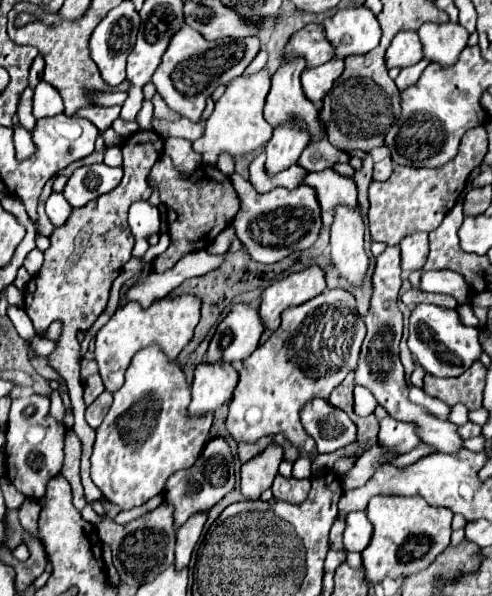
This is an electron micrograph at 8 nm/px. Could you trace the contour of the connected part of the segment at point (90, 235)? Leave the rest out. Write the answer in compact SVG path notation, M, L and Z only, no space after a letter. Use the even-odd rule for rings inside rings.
M136 132L132 136L128 136L124 142L122 142L122 154L124 154L124 178L122 182L108 194L104 196L98 196L96 200L92 200L90 204L82 206L82 208L72 208L72 214L70 218L62 224L62 226L56 226L54 232L50 234L50 248L44 252L44 264L40 268L40 272L26 284L26 290L24 290L24 308L36 328L36 334L42 334L54 320L62 320L64 328L60 334L59 339L56 341L57 347L50 356L48 356L48 364L54 366L54 370L66 380L66 386L70 390L70 400L72 400L72 408L74 408L74 426L72 430L78 434L80 442L82 442L82 464L80 464L80 478L82 478L82 484L84 484L84 492L86 492L86 500L88 504L92 500L100 500L102 494L98 492L98 488L94 486L92 478L90 478L90 454L92 454L92 444L94 444L94 428L88 426L86 418L84 418L84 412L86 412L86 404L82 400L82 384L80 384L80 342L76 339L78 332L86 332L94 322L96 318L102 314L102 310L106 308L108 304L108 296L110 296L110 288L112 288L112 282L114 278L119 275L122 270L122 266L130 260L132 256L132 248L134 248L134 236L130 234L130 226L126 222L126 216L128 216L128 208L132 202L138 202L138 200L148 200L150 194L152 194L152 188L148 186L146 182L146 176L150 172L150 168L154 166L154 162L160 158L164 150L164 138L158 136L156 132Z

